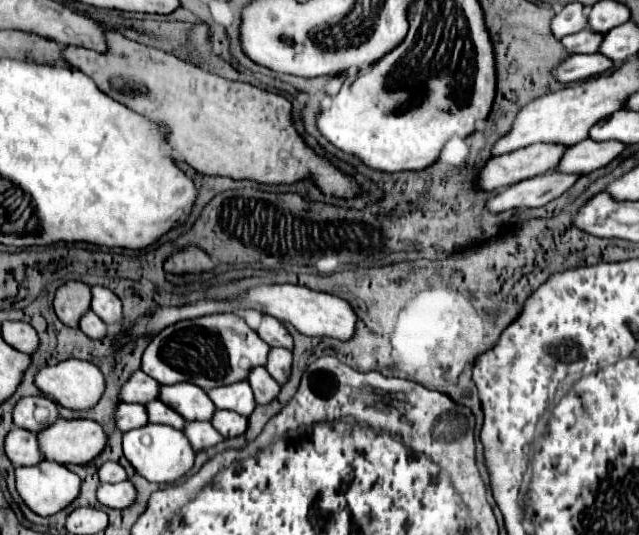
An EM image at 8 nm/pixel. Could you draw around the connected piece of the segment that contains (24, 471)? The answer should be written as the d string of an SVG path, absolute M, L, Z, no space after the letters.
M42 461L40 465L34 465L34 467L16 469L16 489L18 489L20 497L34 513L38 513L42 517L50 517L50 515L62 511L64 507L68 507L78 497L80 485L82 485L82 481L76 473L72 473L68 467L54 463L54 461Z

